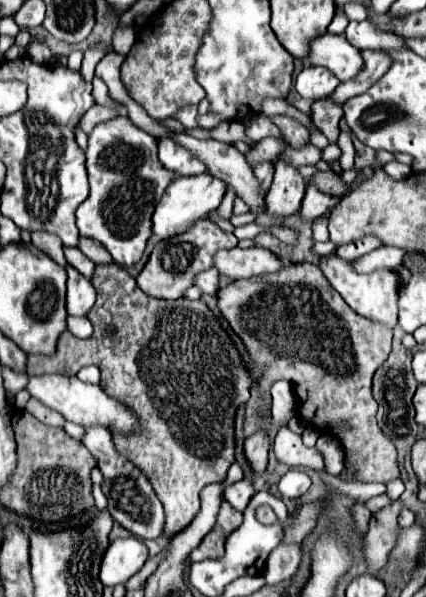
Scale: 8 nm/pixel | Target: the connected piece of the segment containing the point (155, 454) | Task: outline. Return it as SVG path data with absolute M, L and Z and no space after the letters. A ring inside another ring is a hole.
M117 263L97 265L91 283L97 289L97 301L87 315L95 329L93 335L89 339L77 339L69 331L61 333L55 353L27 355L27 375L77 375L77 371L87 365L97 365L101 369L101 389L139 415L139 429L131 435L119 435L117 431L111 431L115 449L119 455L135 463L135 467L139 467L153 485L153 491L165 509L163 535L173 537L183 531L199 513L201 489L205 485L223 481L229 465L235 461L233 419L237 407L249 399L251 375L243 369L239 353L235 351L229 335L221 329L217 317L203 301L153 299L145 295L137 287L135 279ZM109 327L113 333L107 331Z

